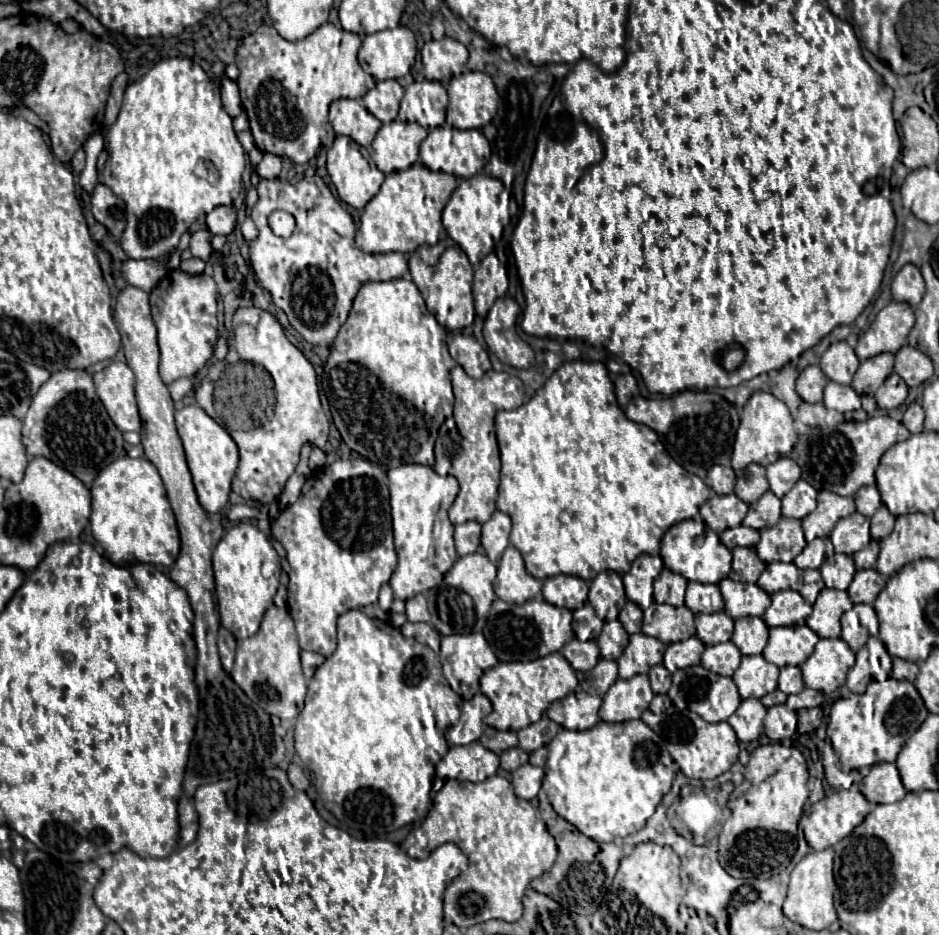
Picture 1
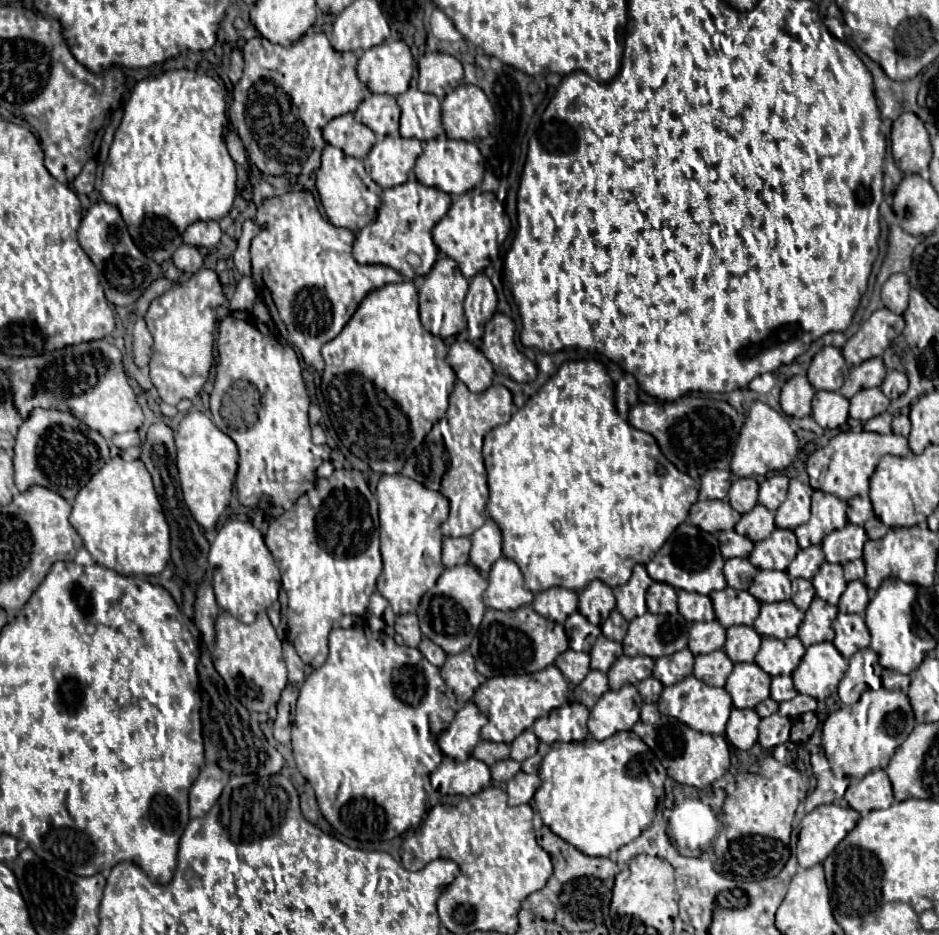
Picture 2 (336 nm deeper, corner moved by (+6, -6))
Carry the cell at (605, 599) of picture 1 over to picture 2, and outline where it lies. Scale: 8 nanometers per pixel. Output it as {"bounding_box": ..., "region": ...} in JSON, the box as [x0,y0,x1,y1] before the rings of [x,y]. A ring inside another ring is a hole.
{"bounding_box":[578,581,616,625],"region":[[[592,581],[586,589],[580,591],[578,611],[592,625],[602,625],[614,607],[616,607],[616,597],[612,589],[602,581]]]}

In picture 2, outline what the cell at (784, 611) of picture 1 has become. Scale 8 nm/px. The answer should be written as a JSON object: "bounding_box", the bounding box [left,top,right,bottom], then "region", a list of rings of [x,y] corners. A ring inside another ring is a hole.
{"bounding_box":[754,601,804,639],"region":[[[792,601],[762,603],[760,615],[754,621],[754,629],[760,635],[788,639],[798,633],[802,621],[804,621],[804,613]]]}

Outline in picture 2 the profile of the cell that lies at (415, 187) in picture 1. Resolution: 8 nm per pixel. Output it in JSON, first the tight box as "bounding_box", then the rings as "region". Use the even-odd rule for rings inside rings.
{"bounding_box":[354,179,450,279],"region":[[[408,179],[406,183],[398,187],[390,187],[382,191],[382,203],[378,207],[378,217],[376,221],[368,223],[354,241],[354,259],[358,263],[380,263],[388,265],[408,279],[414,279],[414,275],[426,275],[436,257],[438,257],[438,247],[432,241],[432,227],[446,215],[450,207],[450,195],[436,189],[436,187],[426,187],[416,179]],[[416,253],[420,257],[420,267],[414,269],[408,261],[406,255]]]}

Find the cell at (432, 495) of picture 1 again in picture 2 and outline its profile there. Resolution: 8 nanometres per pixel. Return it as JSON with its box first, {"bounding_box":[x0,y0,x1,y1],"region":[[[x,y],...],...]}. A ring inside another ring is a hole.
{"bounding_box":[376,473,448,615],"region":[[[400,473],[382,475],[376,497],[380,503],[380,551],[384,561],[378,591],[390,601],[396,615],[416,611],[424,591],[428,591],[444,571],[440,559],[444,535],[440,525],[448,517],[448,499],[440,491],[430,491]]]}

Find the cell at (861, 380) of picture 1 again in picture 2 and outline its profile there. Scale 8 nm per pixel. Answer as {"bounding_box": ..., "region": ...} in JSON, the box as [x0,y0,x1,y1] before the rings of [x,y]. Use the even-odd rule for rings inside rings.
{"bounding_box":[840,357,886,399],"region":[[[882,357],[868,359],[868,361],[864,361],[862,365],[850,369],[850,375],[848,375],[848,379],[844,381],[840,393],[850,399],[852,395],[856,395],[856,393],[862,391],[862,389],[880,387],[882,381],[884,381],[884,375],[886,375],[886,367],[884,367]]]}

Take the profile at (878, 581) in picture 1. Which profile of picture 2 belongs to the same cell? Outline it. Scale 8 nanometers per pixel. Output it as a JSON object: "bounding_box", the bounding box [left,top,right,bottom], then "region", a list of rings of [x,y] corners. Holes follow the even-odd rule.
{"bounding_box":[838,581,868,613],"region":[[[850,581],[844,595],[840,597],[838,611],[840,613],[862,613],[868,605],[868,587],[862,581]]]}

